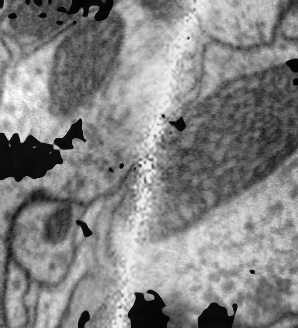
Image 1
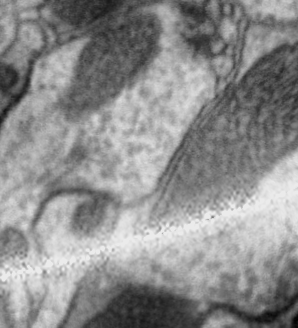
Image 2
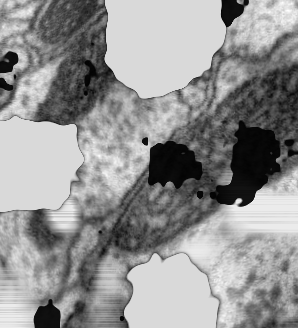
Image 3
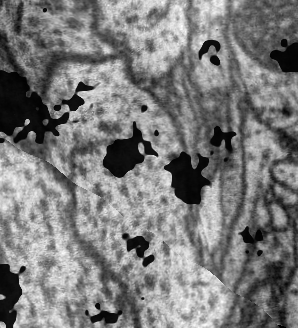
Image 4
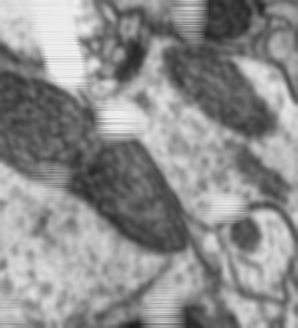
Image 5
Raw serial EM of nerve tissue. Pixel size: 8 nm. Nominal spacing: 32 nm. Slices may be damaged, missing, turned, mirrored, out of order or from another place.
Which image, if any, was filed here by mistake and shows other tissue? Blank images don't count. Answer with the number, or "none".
4

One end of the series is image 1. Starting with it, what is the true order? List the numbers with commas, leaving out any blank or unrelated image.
1, 2, 3, 5

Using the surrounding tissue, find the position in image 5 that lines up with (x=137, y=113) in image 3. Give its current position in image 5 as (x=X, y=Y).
(x=153, y=108)

